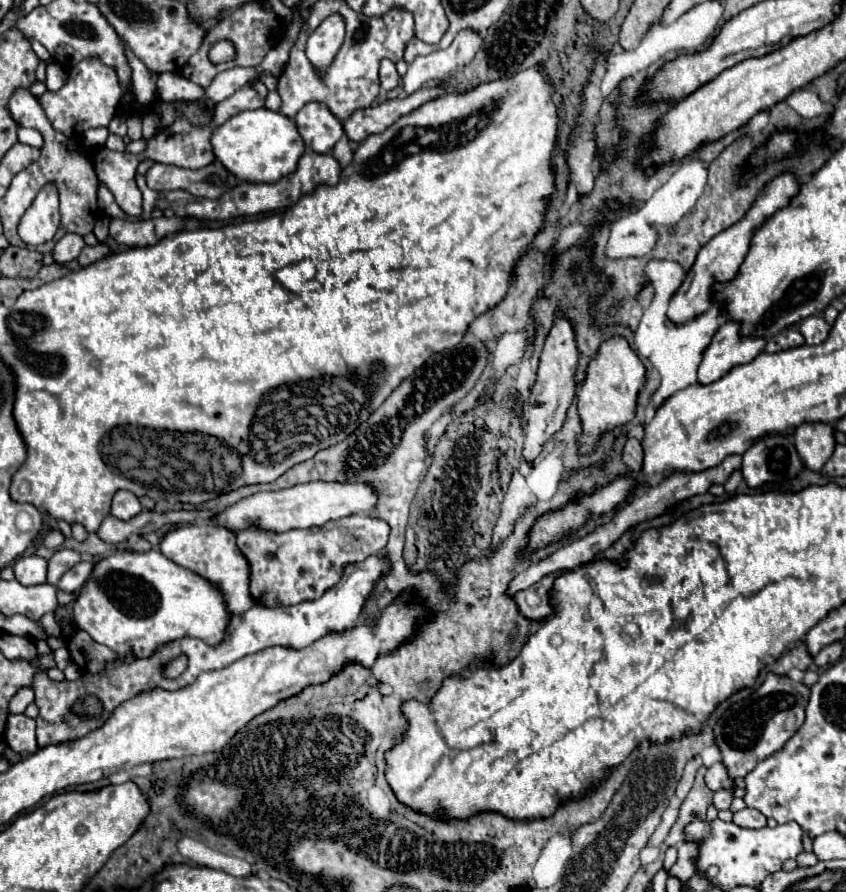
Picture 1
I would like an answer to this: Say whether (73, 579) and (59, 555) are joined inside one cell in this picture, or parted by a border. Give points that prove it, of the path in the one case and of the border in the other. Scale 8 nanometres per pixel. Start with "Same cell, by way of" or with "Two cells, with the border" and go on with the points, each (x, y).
Two cells, with the border (55, 586), (60, 581), (60, 578), (68, 570), (71, 570), (76, 564), (79, 564), (83, 559)

